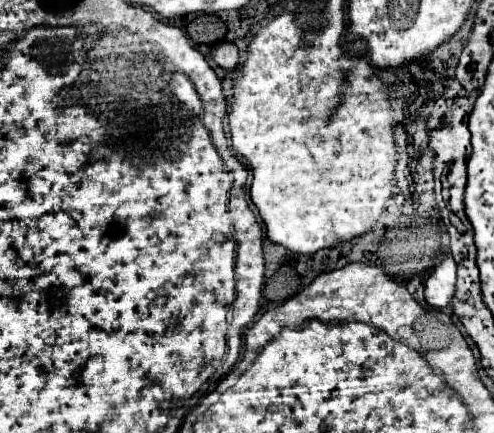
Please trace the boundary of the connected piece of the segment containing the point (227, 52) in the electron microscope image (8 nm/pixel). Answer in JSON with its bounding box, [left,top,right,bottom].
[212,40,238,70]

